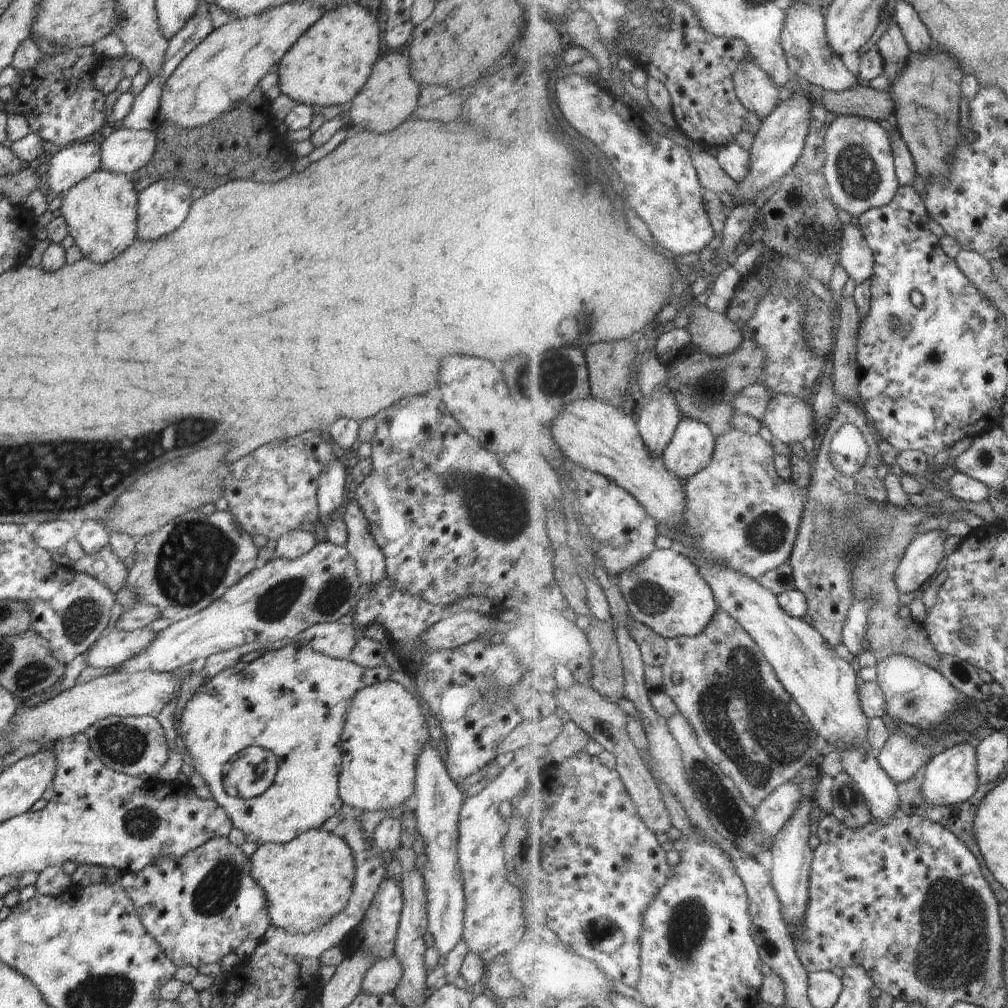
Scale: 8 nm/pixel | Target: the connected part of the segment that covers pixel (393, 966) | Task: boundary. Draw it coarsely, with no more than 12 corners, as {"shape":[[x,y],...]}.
{"shape":[[394,955],[378,959],[366,970],[362,992],[393,994],[402,979]]}

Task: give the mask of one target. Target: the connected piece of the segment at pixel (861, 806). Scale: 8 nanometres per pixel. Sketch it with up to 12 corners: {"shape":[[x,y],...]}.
{"shape":[[847,771],[837,776],[830,813],[848,828],[873,822],[864,792]]}

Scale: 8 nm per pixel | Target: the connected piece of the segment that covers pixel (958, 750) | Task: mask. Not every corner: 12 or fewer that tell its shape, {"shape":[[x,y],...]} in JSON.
{"shape":[[977,743],[926,765],[928,802],[958,804],[980,791]]}

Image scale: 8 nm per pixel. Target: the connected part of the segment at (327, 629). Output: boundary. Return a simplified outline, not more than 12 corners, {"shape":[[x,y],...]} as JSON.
{"shape":[[317,623],[296,636],[304,648],[350,661],[356,628]]}

